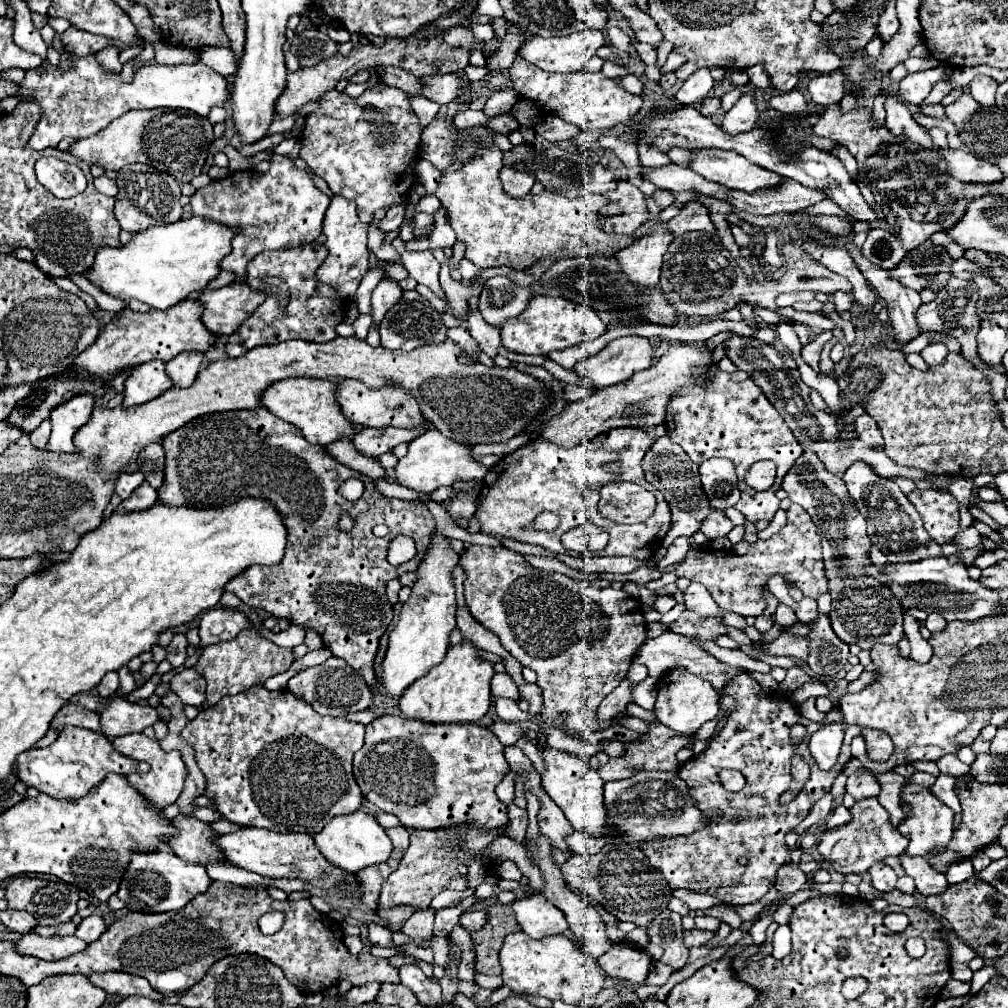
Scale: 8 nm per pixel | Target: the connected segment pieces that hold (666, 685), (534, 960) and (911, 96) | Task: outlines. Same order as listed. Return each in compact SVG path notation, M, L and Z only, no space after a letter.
M674 670L658 678L658 700L656 700L654 714L664 726L672 728L674 732L684 736L694 734L704 722L712 720L718 714L718 710L720 710L718 692L712 688L710 682L702 680L700 676L686 670Z
M524 932L508 934L500 950L500 966L502 982L514 994L544 996L550 1000L562 1000L566 1004L578 1004L582 998L594 996L606 988L606 978L598 968L598 962L578 950L566 936L548 936L534 940Z
M938 66L926 72L916 72L916 74L908 74L902 82L900 82L900 98L908 104L920 106L924 102L924 98L930 94L930 90L934 88L936 82L942 80L944 72L950 70L946 66Z

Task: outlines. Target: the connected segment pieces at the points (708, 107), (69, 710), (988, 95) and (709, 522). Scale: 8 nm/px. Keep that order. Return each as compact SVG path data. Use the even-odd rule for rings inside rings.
M708 96L700 102L700 114L704 114L704 116L712 116L718 110L720 110L720 98L716 98L716 96Z
M66 704L62 710L58 710L58 716L54 716L54 720L50 722L50 728L54 732L60 732L66 724L74 724L74 726L82 726L94 732L102 732L102 724L100 724L100 716L80 704Z
M976 76L972 82L970 82L970 94L972 98L982 104L984 108L990 108L994 106L994 94L996 94L996 88L998 88L998 82L988 78L988 76Z
M712 510L708 518L702 522L702 534L708 540L716 540L720 536L726 536L732 530L732 522L724 516L722 510Z

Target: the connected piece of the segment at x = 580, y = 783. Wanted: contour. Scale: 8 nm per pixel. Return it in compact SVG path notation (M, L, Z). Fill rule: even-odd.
M544 748L542 756L544 756L544 764L546 764L546 770L542 774L542 786L548 792L548 796L558 804L558 808L564 812L564 816L570 820L570 824L576 830L584 830L596 838L610 840L608 832L614 828L606 820L606 810L602 804L604 780L598 776L598 772L592 770L586 760L572 756L568 752Z

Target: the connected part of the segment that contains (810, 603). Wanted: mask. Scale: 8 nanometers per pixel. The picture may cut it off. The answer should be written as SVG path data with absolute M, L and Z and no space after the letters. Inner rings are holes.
M803 597L797 605L793 605L792 608L799 622L803 624L809 624L817 619L818 605L816 600L810 597Z

